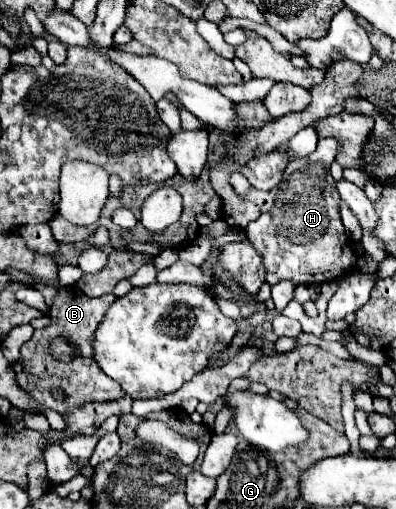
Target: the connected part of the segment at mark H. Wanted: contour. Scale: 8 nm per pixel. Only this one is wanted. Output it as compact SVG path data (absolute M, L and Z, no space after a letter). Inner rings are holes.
M321 138L317 142L317 150L307 158L293 158L287 164L283 180L279 186L263 192L249 184L249 180L233 172L229 176L229 184L233 186L235 194L257 202L261 208L259 220L251 222L245 228L247 240L255 246L255 250L263 256L267 268L267 282L273 286L283 278L289 278L297 284L311 284L313 282L313 268L319 266L319 258L327 258L327 282L337 280L349 268L355 266L357 256L349 238L345 236L345 228L339 216L339 192L335 180L331 178L329 166L335 162L341 144L335 138ZM291 266L301 266L293 274ZM307 266L307 268L305 268ZM285 270L285 272L283 272Z

